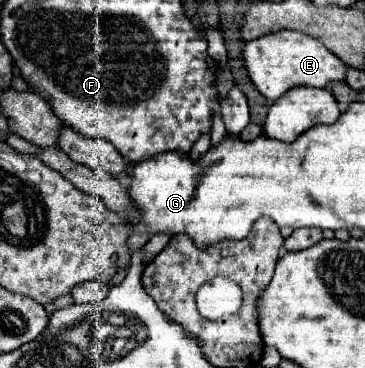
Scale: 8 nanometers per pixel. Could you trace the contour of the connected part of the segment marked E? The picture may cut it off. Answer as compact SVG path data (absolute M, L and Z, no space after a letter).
M281 30L279 34L265 34L253 42L247 42L243 58L249 78L253 80L257 90L271 102L279 100L291 88L297 86L327 88L331 82L345 82L347 76L345 74L347 64L339 60L323 42L293 30Z

